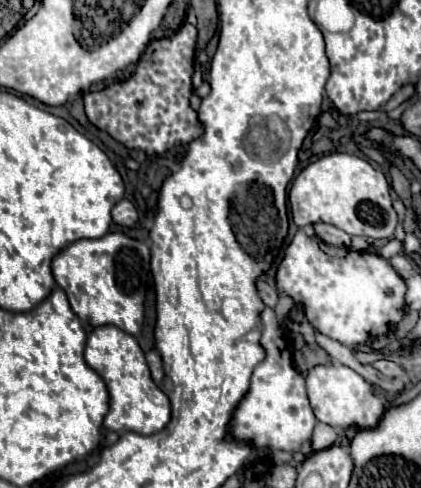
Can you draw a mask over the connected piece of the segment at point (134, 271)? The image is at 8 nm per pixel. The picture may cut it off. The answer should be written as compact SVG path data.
M108 232L94 240L76 240L54 256L52 276L66 292L74 314L84 324L92 328L114 324L132 336L140 332L146 282L150 278L150 248L144 242L134 240L124 232Z

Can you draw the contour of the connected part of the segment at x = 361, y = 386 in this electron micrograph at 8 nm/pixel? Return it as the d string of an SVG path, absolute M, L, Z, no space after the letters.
M344 364L310 368L306 376L306 392L316 418L330 426L342 426L342 428L376 426L378 418L382 418L386 410L386 402L372 392L372 386L360 374L356 374L352 368Z

